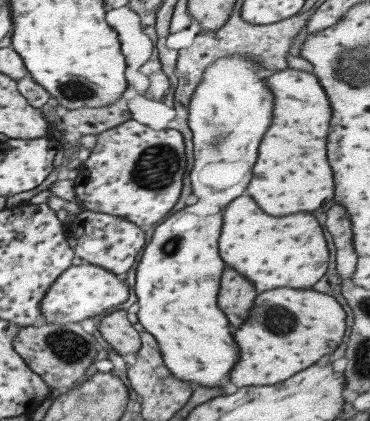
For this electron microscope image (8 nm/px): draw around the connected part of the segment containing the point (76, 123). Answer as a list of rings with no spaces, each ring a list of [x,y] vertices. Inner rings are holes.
[[[130,84],[126,85],[123,93],[113,102],[104,106],[99,107],[89,107],[81,106],[79,109],[68,109],[61,115],[61,127],[63,132],[62,136],[66,143],[76,143],[78,139],[81,139],[84,135],[97,135],[106,131],[107,129],[112,129],[128,119],[131,119],[130,111],[128,110],[128,102],[133,99],[135,95],[143,95],[143,92],[139,93]]]

